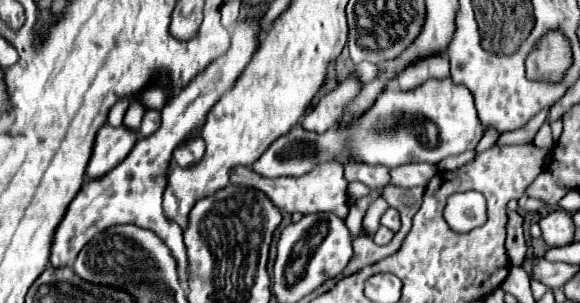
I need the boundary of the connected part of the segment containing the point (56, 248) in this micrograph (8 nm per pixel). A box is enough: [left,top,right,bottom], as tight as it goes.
[49,19,261,285]

